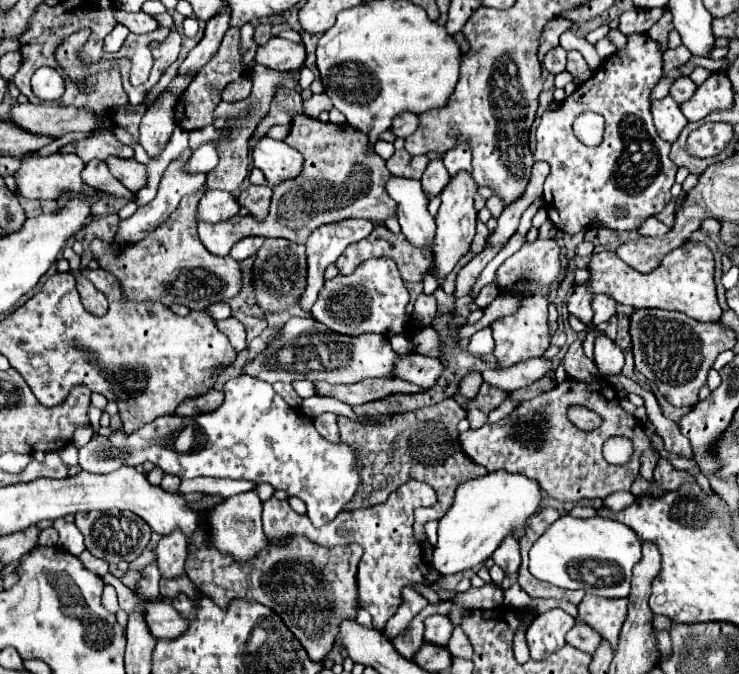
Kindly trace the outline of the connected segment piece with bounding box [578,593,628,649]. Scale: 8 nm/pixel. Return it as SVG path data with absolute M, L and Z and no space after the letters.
M588 593L578 605L578 619L598 629L600 635L616 649L618 633L626 619L626 607L628 599L606 599Z

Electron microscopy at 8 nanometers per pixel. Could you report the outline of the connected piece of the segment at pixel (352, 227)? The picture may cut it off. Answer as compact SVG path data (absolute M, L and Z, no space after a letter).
M344 219L332 225L322 225L310 235L306 243L308 287L302 295L302 309L308 311L314 305L318 291L324 285L326 267L332 265L348 245L368 237L372 229L374 223L368 219Z

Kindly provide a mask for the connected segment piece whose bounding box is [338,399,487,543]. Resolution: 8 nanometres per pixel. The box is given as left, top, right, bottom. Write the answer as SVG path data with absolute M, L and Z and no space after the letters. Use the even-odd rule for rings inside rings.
M442 399L432 407L422 407L418 411L408 411L402 415L370 417L376 419L376 423L360 423L338 415L340 439L346 443L354 443L358 451L362 451L362 491L358 491L358 495L346 505L346 511L380 505L388 499L388 493L392 493L394 487L400 487L410 479L424 481L438 493L436 505L430 509L418 509L418 519L414 523L414 539L418 543L426 541L424 525L432 519L440 519L448 511L454 489L459 483L487 473L483 466L466 457L456 437L456 425L464 417L466 411L454 399ZM442 425L446 427L446 435L442 435ZM388 427L394 429L392 435Z

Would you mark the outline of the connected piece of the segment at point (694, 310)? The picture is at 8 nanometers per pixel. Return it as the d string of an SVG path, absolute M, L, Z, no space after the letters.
M684 241L680 247L672 249L660 265L650 273L640 273L626 265L614 251L594 253L588 265L592 279L588 285L576 285L574 295L568 299L568 311L578 317L584 325L592 323L592 307L590 299L596 293L606 293L618 304L628 307L658 307L658 309L674 309L682 311L696 321L718 321L722 309L716 297L716 283L714 283L714 257L712 251L696 241Z

